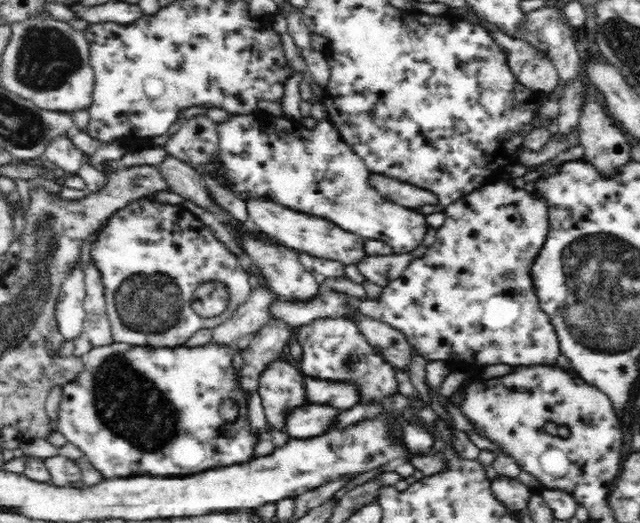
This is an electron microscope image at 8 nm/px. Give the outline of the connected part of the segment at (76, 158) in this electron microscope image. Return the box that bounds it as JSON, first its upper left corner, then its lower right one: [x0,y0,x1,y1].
[42,136,86,174]

